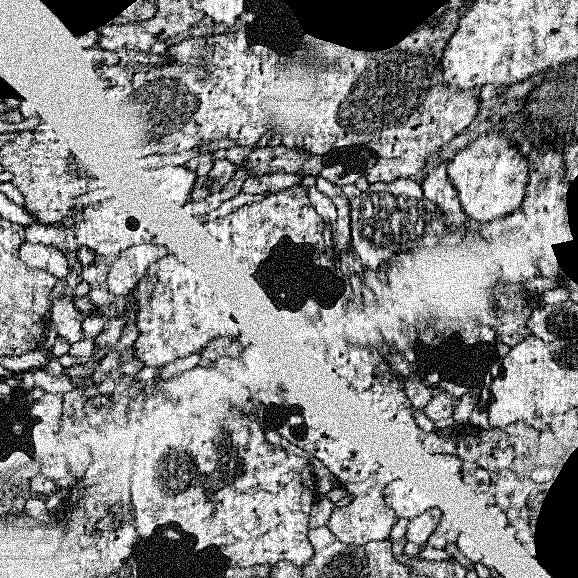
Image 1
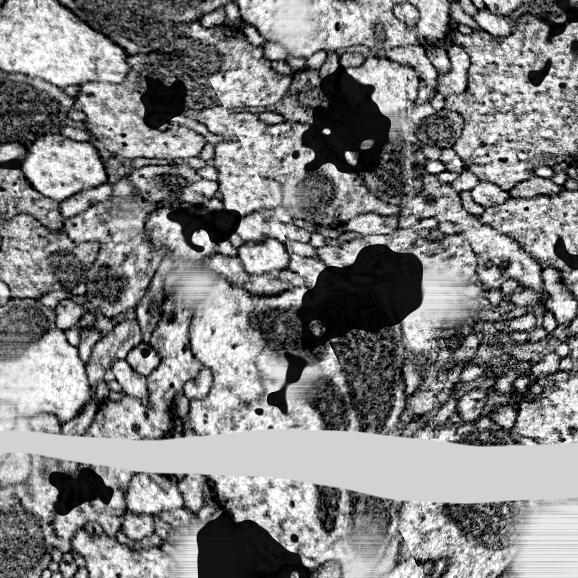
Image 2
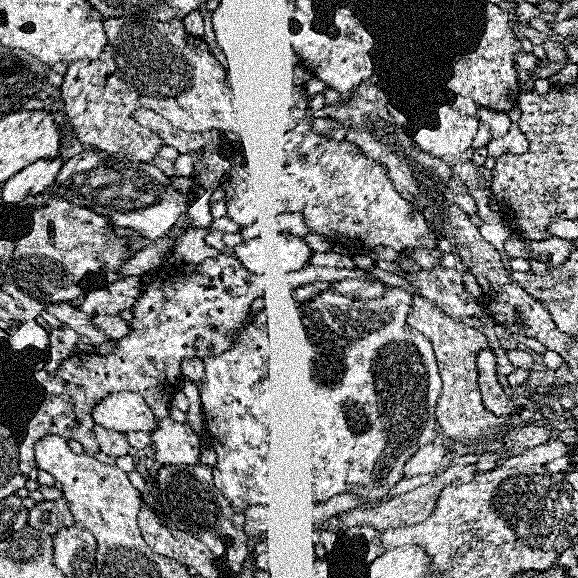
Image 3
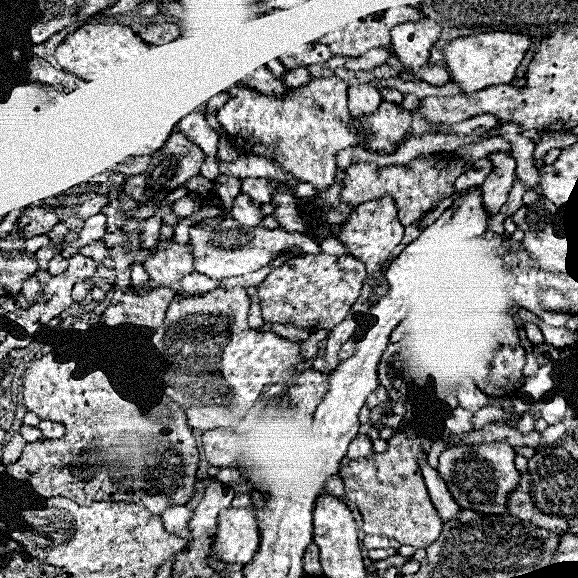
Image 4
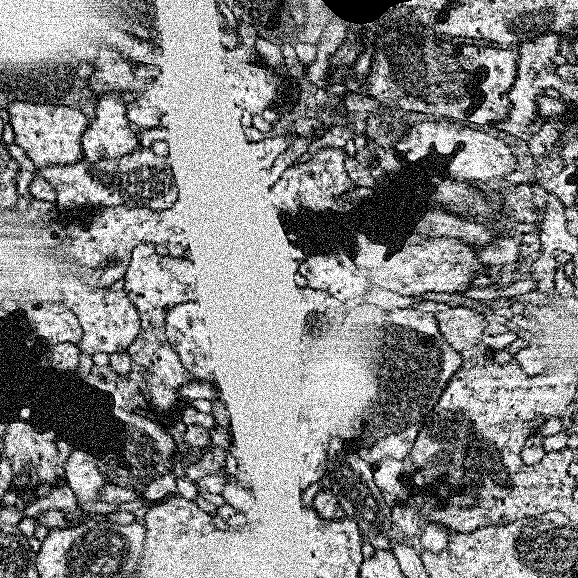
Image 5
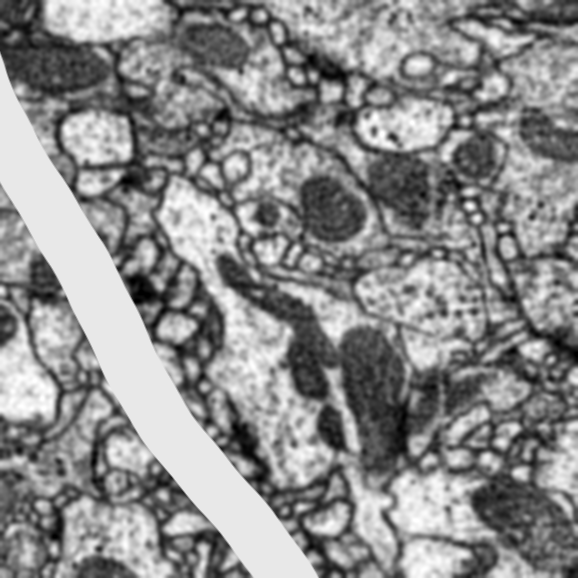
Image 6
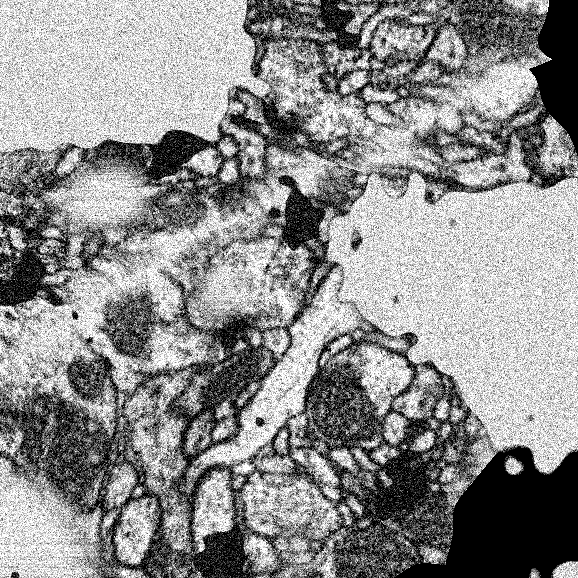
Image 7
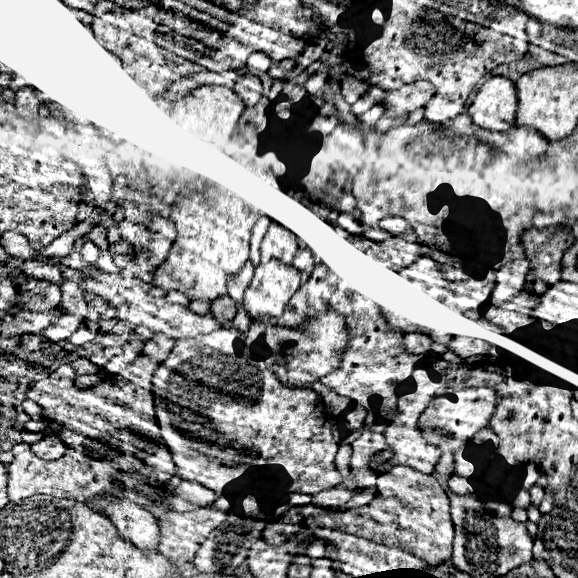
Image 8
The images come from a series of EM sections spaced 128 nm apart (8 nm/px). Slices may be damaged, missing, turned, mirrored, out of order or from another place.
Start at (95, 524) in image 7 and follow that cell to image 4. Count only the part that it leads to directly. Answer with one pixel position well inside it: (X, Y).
(176, 517)

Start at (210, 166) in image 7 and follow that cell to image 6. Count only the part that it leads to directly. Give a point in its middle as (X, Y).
(250, 216)

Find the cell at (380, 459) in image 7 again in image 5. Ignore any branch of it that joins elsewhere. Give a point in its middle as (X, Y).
(116, 495)

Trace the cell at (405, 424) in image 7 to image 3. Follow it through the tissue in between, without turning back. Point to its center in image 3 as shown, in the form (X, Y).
(113, 444)

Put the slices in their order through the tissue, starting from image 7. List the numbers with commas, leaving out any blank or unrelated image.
7, 4, 5, 8, 1, 3, 2, 6

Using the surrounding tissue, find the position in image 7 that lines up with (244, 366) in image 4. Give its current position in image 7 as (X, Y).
(180, 347)

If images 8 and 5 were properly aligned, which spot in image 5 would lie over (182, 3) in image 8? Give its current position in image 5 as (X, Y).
(425, 35)

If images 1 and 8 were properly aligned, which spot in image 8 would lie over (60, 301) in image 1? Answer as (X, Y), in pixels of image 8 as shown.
(97, 196)

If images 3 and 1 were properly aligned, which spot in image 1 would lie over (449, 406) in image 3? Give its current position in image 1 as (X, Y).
(120, 514)

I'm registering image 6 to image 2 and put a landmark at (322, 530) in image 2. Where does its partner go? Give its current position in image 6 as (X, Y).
(330, 452)

